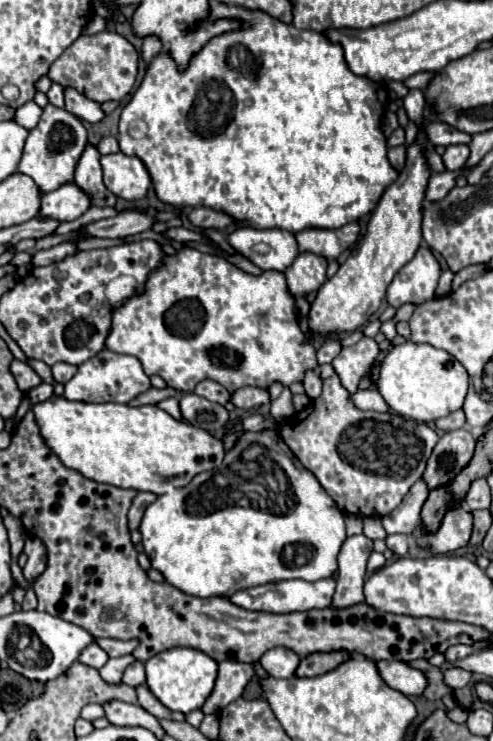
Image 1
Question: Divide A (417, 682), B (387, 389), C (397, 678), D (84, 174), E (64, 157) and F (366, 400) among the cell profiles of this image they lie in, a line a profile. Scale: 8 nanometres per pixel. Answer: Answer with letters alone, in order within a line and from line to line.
A C
B
D
E
F

